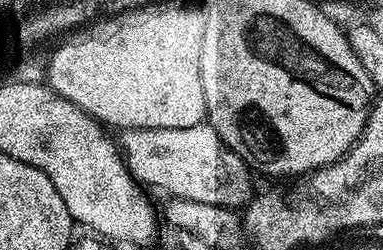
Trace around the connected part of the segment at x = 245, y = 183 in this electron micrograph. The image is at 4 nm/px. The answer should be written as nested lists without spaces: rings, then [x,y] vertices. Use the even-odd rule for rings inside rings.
[[[207,124],[194,128],[121,130],[118,149],[137,182],[145,187],[157,186],[165,190],[165,195],[173,198],[198,200],[198,204],[243,208],[253,197],[250,167]]]

